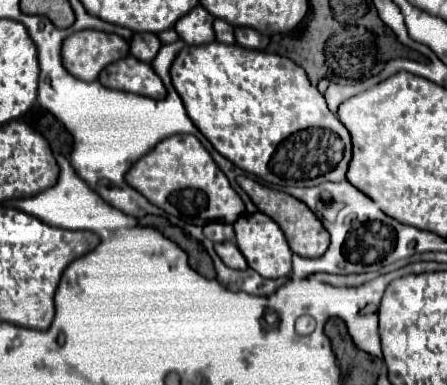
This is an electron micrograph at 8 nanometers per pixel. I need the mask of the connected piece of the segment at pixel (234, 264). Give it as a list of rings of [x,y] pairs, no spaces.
[[[218,242],[214,244],[216,254],[222,258],[222,262],[234,270],[246,270],[246,258],[242,256],[242,252],[238,250],[238,246],[234,242]]]

